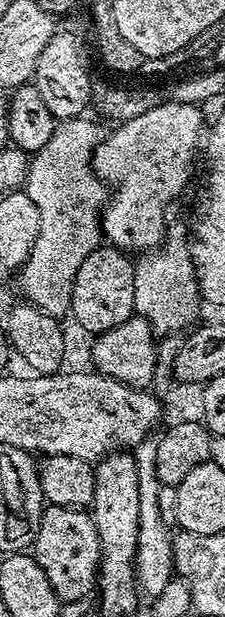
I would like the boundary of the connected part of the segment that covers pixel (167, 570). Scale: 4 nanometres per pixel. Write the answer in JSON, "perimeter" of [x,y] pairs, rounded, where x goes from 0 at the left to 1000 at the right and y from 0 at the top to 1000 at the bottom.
{"perimeter":[[[676,703],[640,710],[636,715],[627,715],[609,723],[600,723],[587,728],[587,737],[591,742],[604,746],[604,770],[618,775],[618,869],[609,869],[604,875],[604,908],[596,911],[596,938],[604,943],[604,948],[613,950],[613,955],[644,964],[644,961],[662,963],[658,968],[684,969],[720,963],[724,953],[742,950],[747,943],[769,937],[773,932],[773,919],[769,919],[769,895],[764,895],[764,874],[751,870],[751,864],[742,865],[747,854],[738,848],[720,843],[720,836],[711,833],[707,827],[707,794],[716,791],[716,783],[702,778],[702,768],[689,765],[689,744],[693,744],[693,734],[702,731],[702,713],[707,707]]]}

